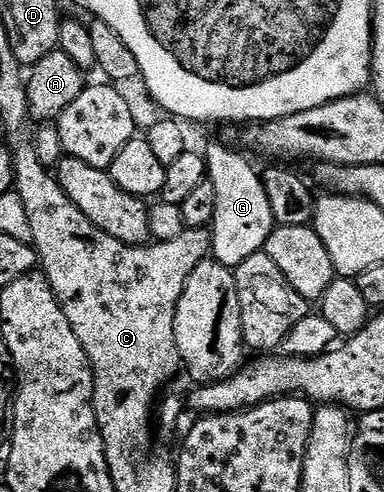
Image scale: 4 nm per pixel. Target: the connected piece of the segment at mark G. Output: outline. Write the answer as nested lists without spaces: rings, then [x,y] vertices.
[[[211,143],[204,150],[204,159],[207,162],[208,180],[216,190],[216,212],[214,221],[211,222],[210,230],[212,258],[229,268],[237,268],[246,257],[251,257],[253,253],[262,250],[276,226],[275,218],[272,217],[269,197],[266,196],[263,179],[260,172],[255,171],[252,165],[239,153],[229,149],[221,143]]]

